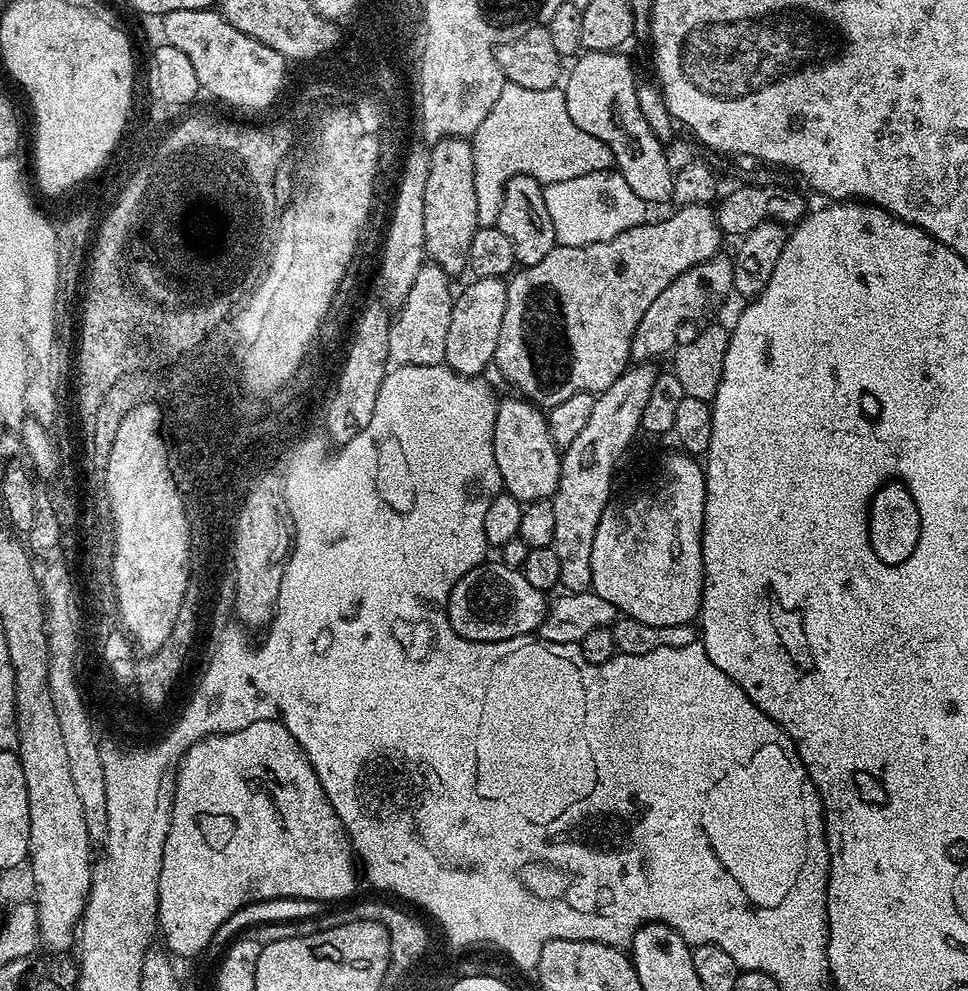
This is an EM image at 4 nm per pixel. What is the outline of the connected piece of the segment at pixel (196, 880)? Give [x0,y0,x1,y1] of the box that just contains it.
[158,720,358,957]

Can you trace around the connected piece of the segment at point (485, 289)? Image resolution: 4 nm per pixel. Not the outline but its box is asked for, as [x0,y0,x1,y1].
[443,276,507,377]

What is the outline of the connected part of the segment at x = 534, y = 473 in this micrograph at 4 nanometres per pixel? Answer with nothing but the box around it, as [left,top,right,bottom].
[492,398,561,500]

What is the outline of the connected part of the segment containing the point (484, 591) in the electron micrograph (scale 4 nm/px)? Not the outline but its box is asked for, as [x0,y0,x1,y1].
[448,562,548,640]

